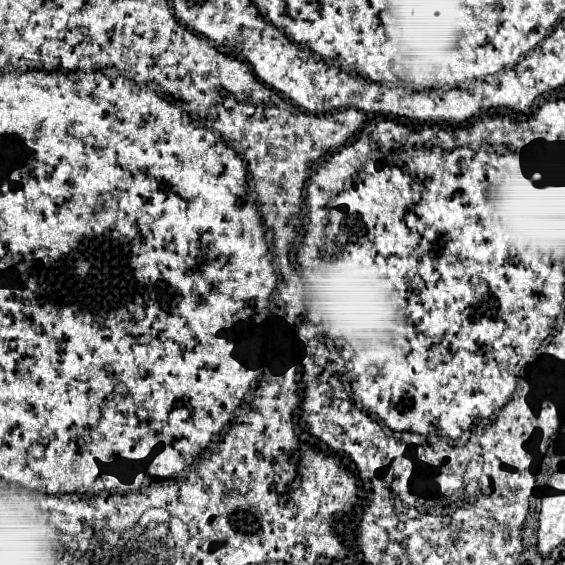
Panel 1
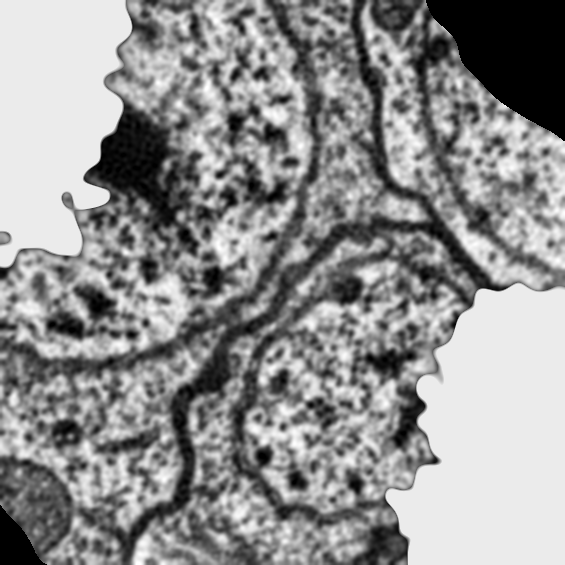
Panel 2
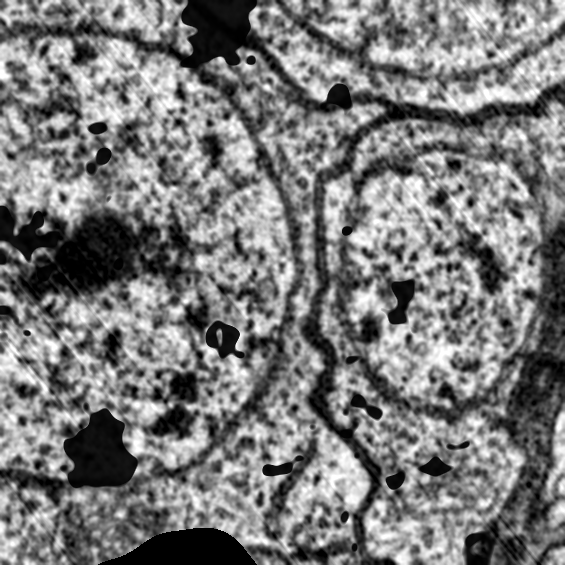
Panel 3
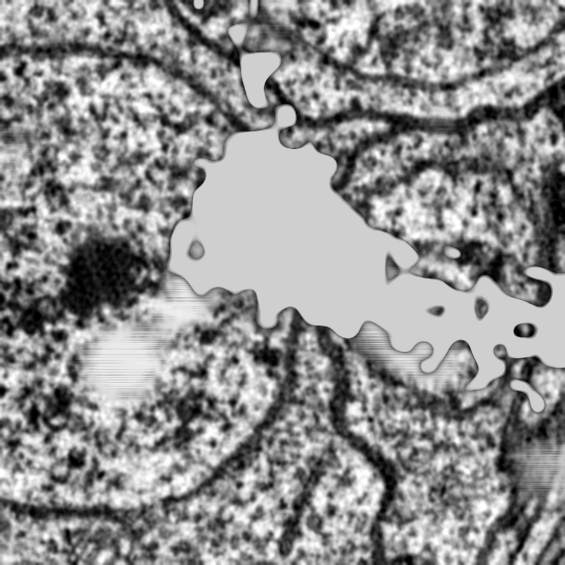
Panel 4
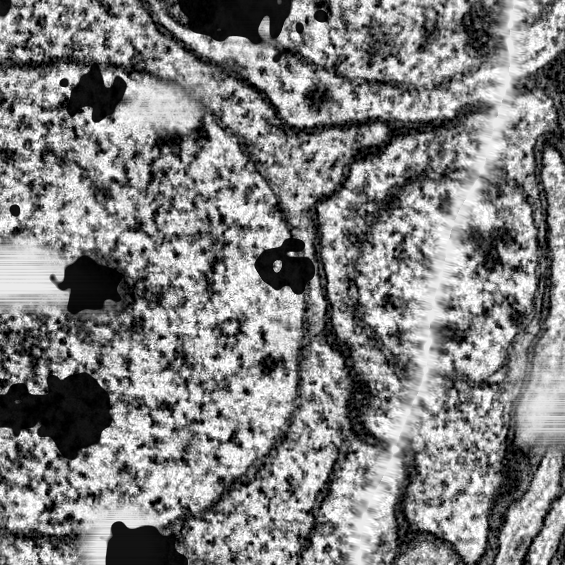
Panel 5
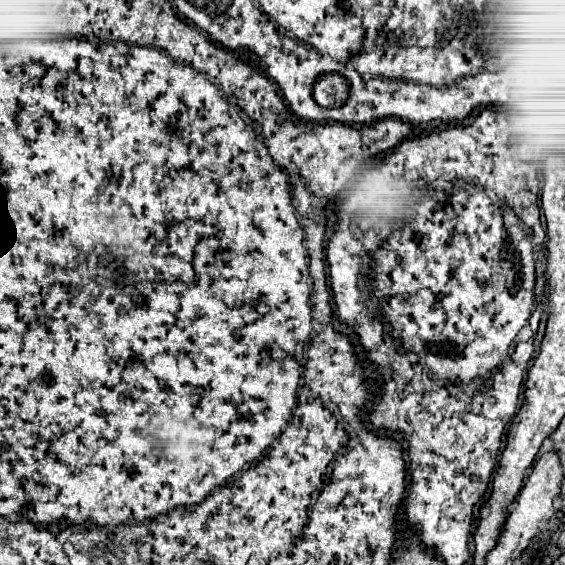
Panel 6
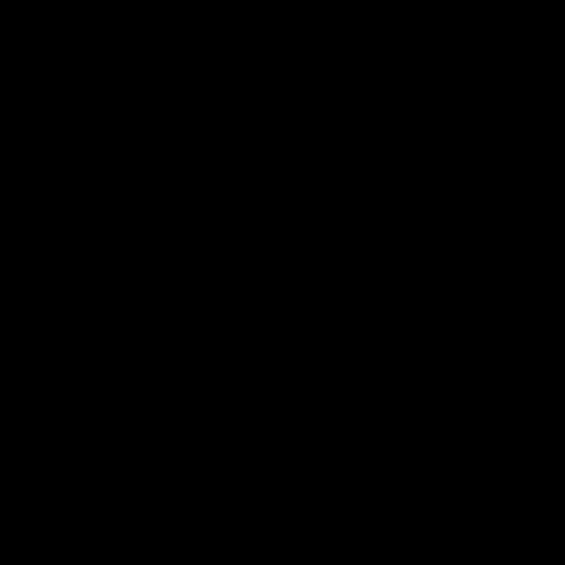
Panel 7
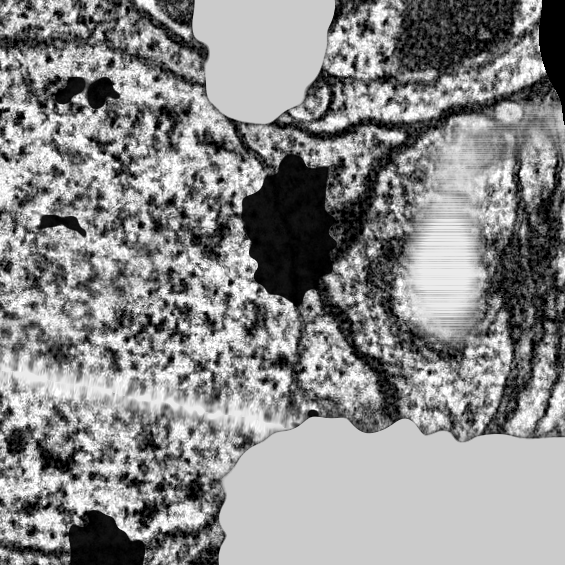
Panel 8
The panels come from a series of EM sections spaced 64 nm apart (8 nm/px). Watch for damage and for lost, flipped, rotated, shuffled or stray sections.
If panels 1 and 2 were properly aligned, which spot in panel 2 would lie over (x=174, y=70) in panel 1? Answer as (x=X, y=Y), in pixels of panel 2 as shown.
(x=318, y=52)

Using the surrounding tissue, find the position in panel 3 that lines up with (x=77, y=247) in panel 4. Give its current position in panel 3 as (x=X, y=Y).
(x=79, y=223)

